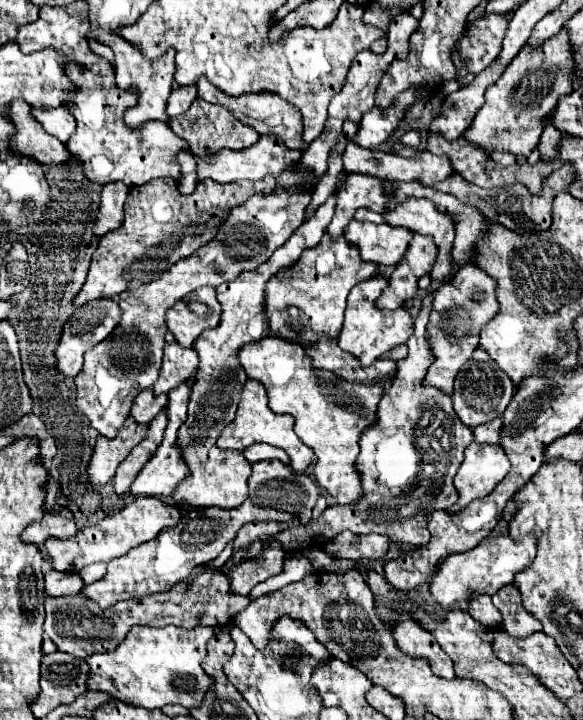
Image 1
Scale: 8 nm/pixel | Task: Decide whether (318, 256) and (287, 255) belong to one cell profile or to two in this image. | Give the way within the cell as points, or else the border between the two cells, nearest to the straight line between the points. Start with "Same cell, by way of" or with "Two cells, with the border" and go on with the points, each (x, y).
Two cells, with the border (272, 278), (285, 269), (292, 269), (297, 264), (297, 261), (300, 261), (301, 255), (307, 249), (312, 249), (321, 242), (326, 232)

